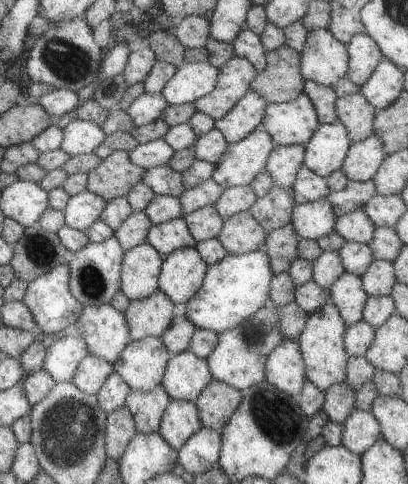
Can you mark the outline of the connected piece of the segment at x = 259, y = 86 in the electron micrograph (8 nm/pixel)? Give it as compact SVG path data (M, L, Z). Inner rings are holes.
M283 44L273 51L266 50L264 56L265 67L261 72L257 72L257 75L252 79L250 90L257 93L257 95L261 94L268 104L288 102L295 99L302 92L304 83L299 71L300 52Z

